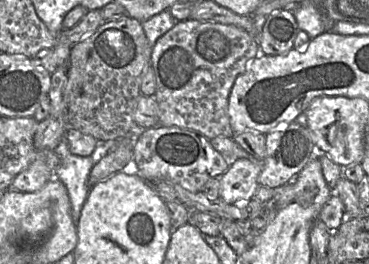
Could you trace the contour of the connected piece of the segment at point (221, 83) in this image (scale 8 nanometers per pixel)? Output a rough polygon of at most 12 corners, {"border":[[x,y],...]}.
{"border":[[177,21],[152,46],[159,125],[233,138],[258,55],[237,26]]}

